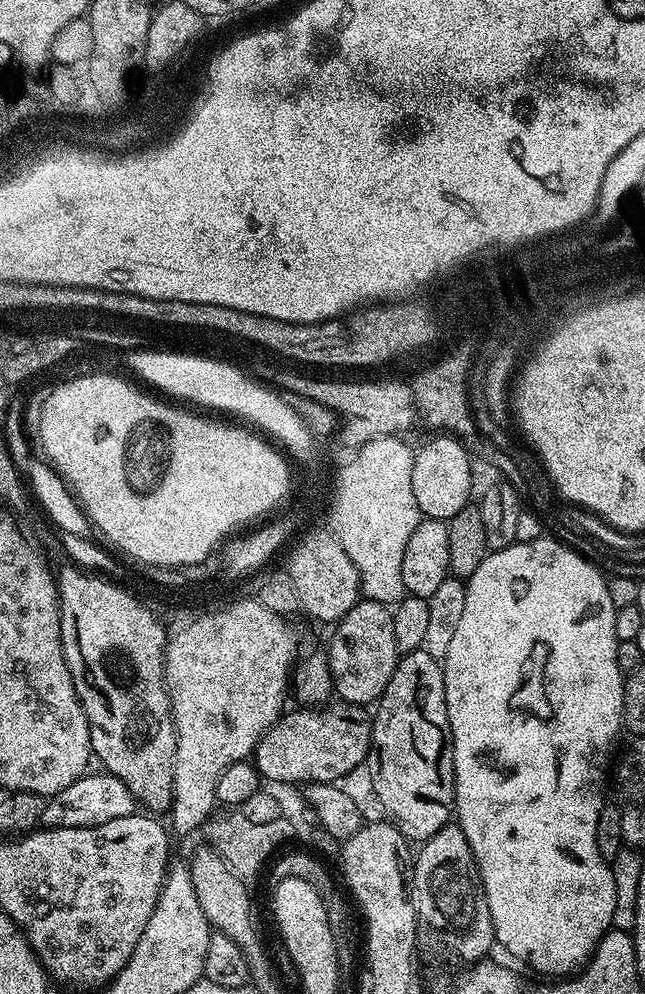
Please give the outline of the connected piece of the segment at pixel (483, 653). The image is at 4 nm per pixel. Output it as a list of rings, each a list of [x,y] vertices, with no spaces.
[[[541,538],[534,542],[514,543],[508,548],[503,548],[497,552],[489,551],[482,566],[474,570],[474,574],[467,577],[465,598],[465,609],[462,610],[461,622],[451,639],[449,652],[442,659],[445,680],[446,711],[449,715],[449,728],[452,731],[453,746],[453,774],[455,776],[455,801],[454,801],[454,820],[466,834],[470,842],[472,857],[476,859],[476,871],[480,873],[480,878],[486,894],[486,902],[490,906],[490,918],[494,922],[496,931],[496,944],[504,947],[510,955],[516,960],[521,960],[524,964],[529,964],[536,972],[545,972],[552,978],[568,978],[573,974],[579,973],[592,959],[598,942],[613,927],[612,919],[616,916],[616,876],[612,873],[613,865],[605,860],[604,855],[598,850],[596,839],[598,838],[598,818],[600,812],[606,807],[604,800],[604,783],[610,780],[610,764],[608,768],[608,759],[612,756],[612,747],[616,744],[616,735],[622,732],[622,721],[624,719],[624,680],[618,662],[616,661],[616,631],[614,630],[614,618],[616,617],[616,607],[614,602],[610,602],[610,590],[608,589],[608,580],[603,576],[594,565],[588,560],[583,560],[572,548],[567,548],[564,544],[559,544],[556,540]]]

